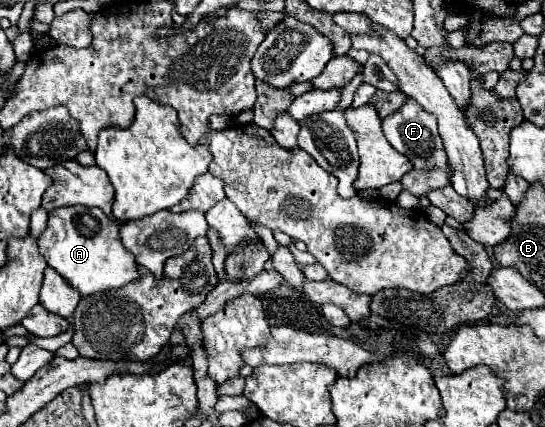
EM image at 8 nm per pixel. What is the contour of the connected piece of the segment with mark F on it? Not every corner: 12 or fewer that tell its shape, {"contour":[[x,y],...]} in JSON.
{"contour":[[408,97],[382,121],[416,169],[448,161],[436,117]]}

